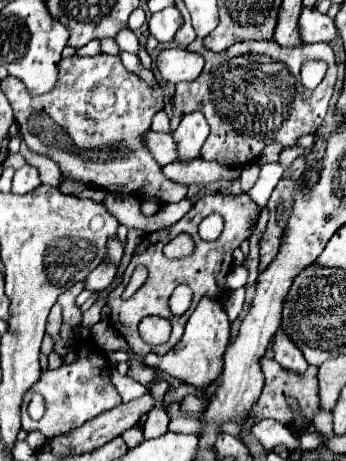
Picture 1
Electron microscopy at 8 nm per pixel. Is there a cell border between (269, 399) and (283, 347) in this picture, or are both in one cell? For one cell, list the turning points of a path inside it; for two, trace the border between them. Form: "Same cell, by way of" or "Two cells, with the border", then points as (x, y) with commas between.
Two cells, with the border (273, 359), (284, 370), (287, 370), (288, 372), (295, 372), (296, 374), (301, 375), (304, 374), (304, 372), (306, 372), (309, 366)

